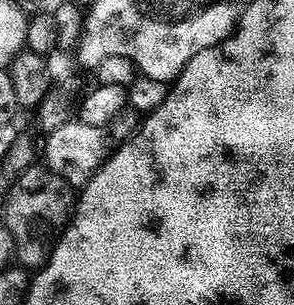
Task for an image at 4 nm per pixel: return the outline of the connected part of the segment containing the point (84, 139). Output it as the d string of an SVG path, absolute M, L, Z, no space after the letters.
M127 109L113 121L105 125L85 125L78 121L66 121L57 129L45 135L41 143L41 159L45 166L57 177L64 179L73 189L82 189L84 185L101 169L101 165L120 147L130 135L135 134L141 122L136 112Z

